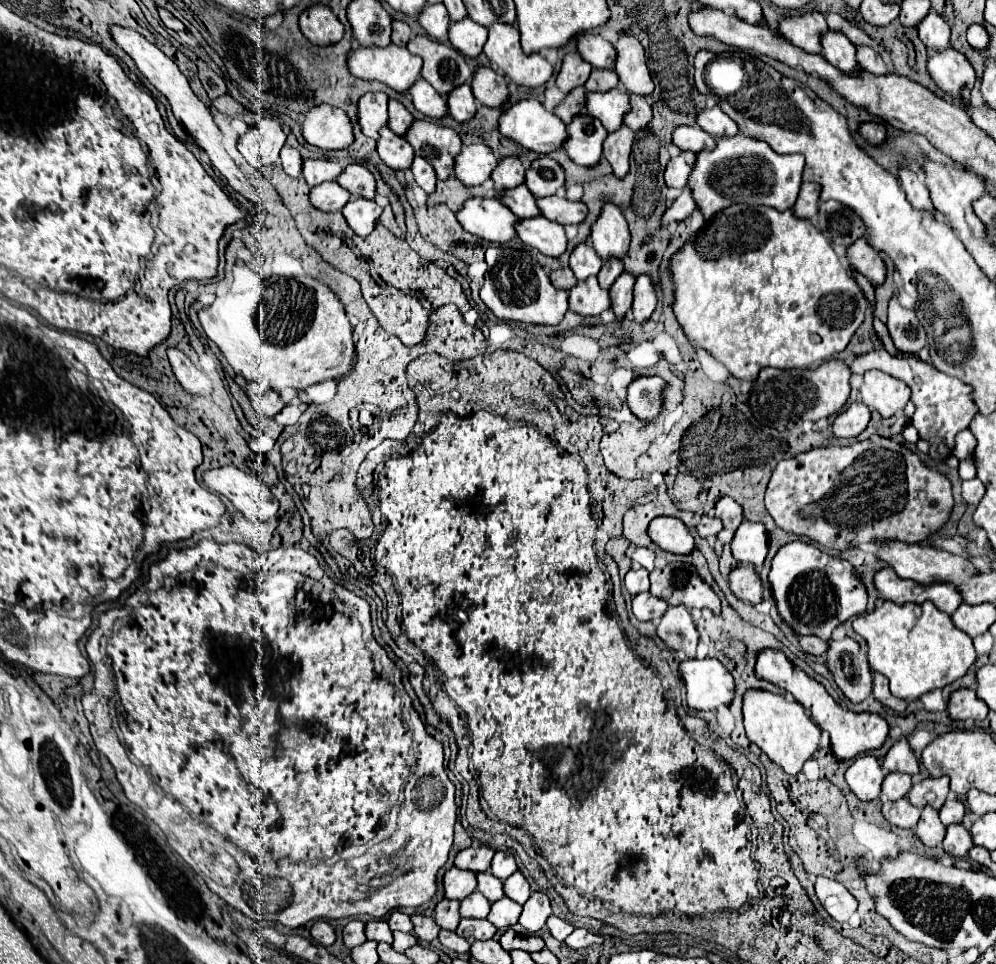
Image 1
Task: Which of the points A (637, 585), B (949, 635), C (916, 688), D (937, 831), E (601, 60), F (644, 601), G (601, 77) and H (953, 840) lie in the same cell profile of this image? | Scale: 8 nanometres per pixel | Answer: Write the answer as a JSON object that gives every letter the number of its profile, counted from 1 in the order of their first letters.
{"A":1,"B":2,"C":2,"D":3,"E":4,"F":5,"G":6,"H":7}

